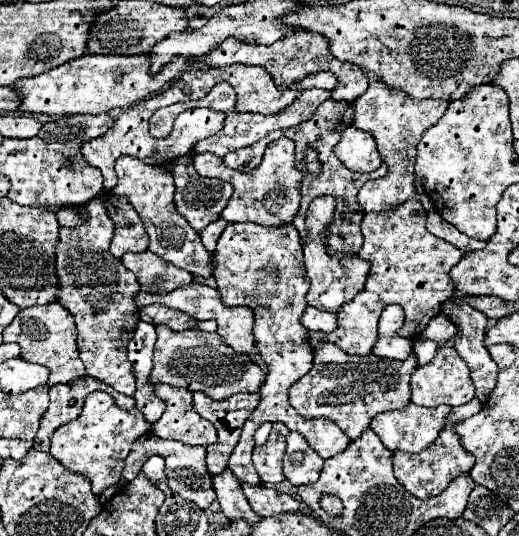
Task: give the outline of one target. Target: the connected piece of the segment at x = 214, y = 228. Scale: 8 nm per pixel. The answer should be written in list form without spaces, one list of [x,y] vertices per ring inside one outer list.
[[[218,217],[214,223],[210,223],[206,229],[200,231],[202,243],[204,243],[204,247],[206,247],[210,253],[214,253],[214,249],[216,249],[216,241],[218,241],[218,237],[220,237],[220,233],[224,231],[226,225],[228,225],[228,221],[226,221],[224,217]]]

